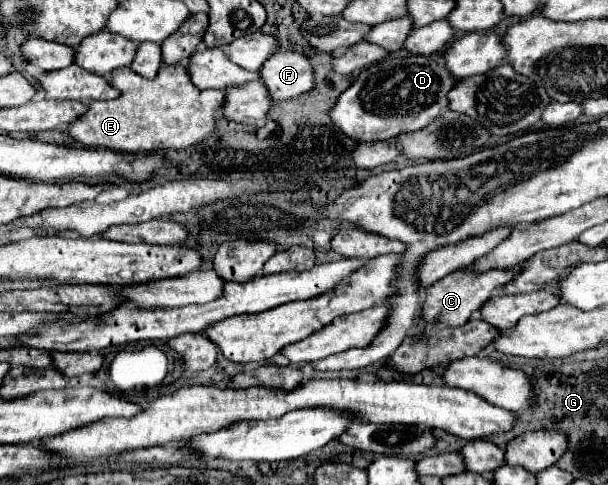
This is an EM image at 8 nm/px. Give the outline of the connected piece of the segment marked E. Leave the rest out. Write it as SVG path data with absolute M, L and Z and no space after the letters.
M161 65L155 79L145 79L129 67L113 71L111 83L123 91L119 99L87 103L87 113L69 125L67 133L85 147L113 151L163 151L185 149L203 141L215 129L215 111L221 107L223 91L199 91L183 65Z

